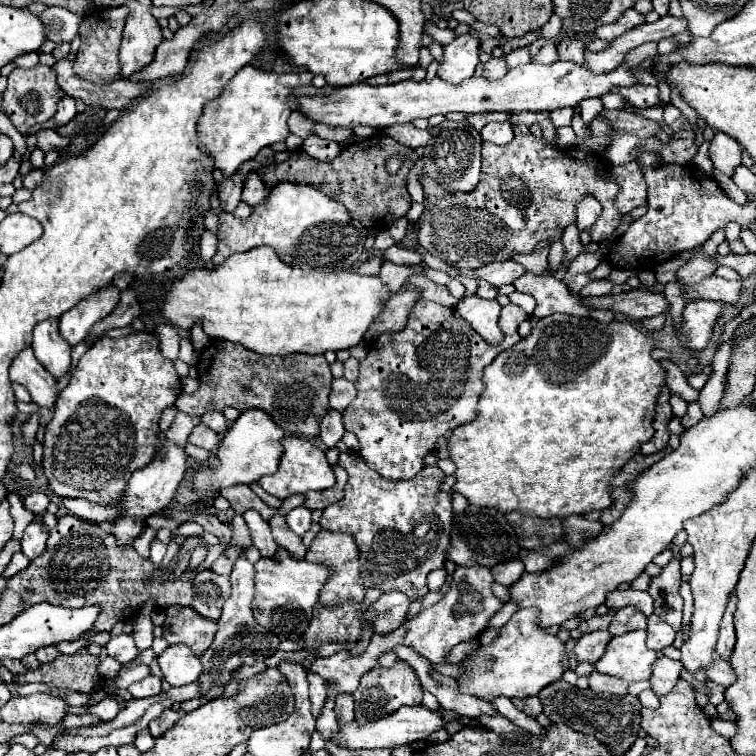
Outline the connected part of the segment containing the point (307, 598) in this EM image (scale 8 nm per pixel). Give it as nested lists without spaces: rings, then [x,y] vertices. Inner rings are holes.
[[[279,548],[273,558],[259,558],[255,564],[255,620],[273,634],[297,634],[301,636],[313,616],[313,606],[319,600],[319,590],[329,580],[331,570],[325,564],[309,564],[307,560],[295,560],[287,550]]]

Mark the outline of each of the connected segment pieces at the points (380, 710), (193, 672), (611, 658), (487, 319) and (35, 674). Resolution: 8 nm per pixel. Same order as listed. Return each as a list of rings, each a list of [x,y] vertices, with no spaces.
[[[399,660],[393,668],[377,668],[377,670],[367,672],[361,678],[361,684],[355,690],[353,698],[355,698],[355,716],[357,718],[377,720],[381,716],[393,714],[401,706],[417,706],[417,704],[421,704],[423,686],[421,686],[417,674],[413,672],[413,668],[407,662]]]
[[[169,644],[159,656],[159,666],[163,672],[163,680],[167,680],[171,686],[191,684],[203,672],[201,660],[193,656],[191,648],[185,644]]]
[[[645,630],[613,636],[605,654],[595,662],[595,670],[623,678],[627,682],[647,680],[651,676],[651,664],[657,660],[657,654],[645,646],[645,636]]]
[[[469,296],[459,300],[455,308],[481,336],[485,336],[485,340],[493,342],[501,338],[498,326],[501,306],[497,300],[483,300],[479,296]]]
[[[81,648],[71,656],[61,654],[57,660],[49,664],[41,664],[33,672],[13,676],[13,682],[19,686],[29,682],[45,682],[59,688],[73,688],[75,692],[81,694],[93,694],[95,678],[99,678],[97,666],[99,666],[99,658],[91,656],[85,648]]]

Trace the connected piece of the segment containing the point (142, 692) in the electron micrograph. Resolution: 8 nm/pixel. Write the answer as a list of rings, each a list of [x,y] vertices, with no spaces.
[[[149,674],[147,678],[131,684],[129,692],[131,692],[133,698],[151,698],[151,696],[155,696],[155,694],[161,692],[161,678]]]

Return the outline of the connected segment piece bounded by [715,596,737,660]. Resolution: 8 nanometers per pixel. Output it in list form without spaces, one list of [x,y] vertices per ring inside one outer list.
[[[731,596],[727,610],[723,614],[721,626],[719,626],[719,636],[717,636],[717,646],[715,646],[715,652],[723,660],[729,660],[729,652],[733,652],[733,644],[735,644],[735,626],[733,626],[735,608],[737,608],[737,596]]]

